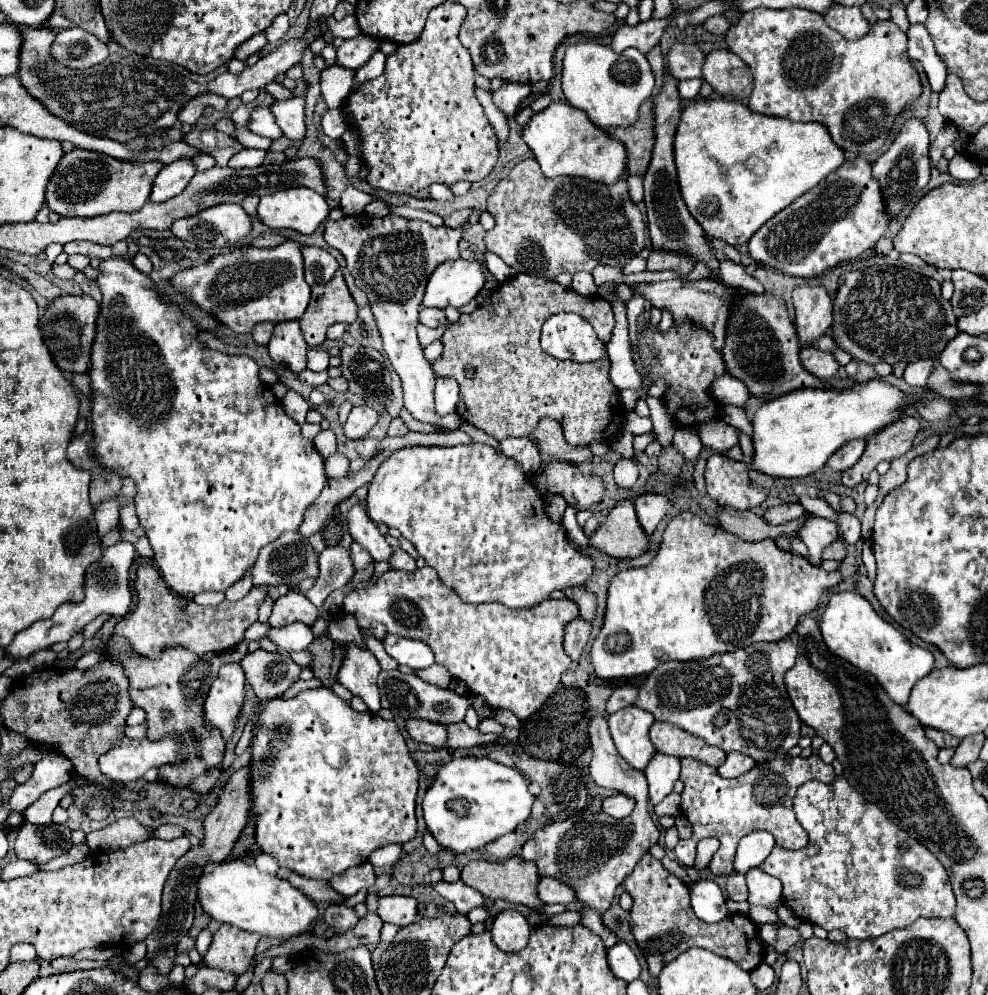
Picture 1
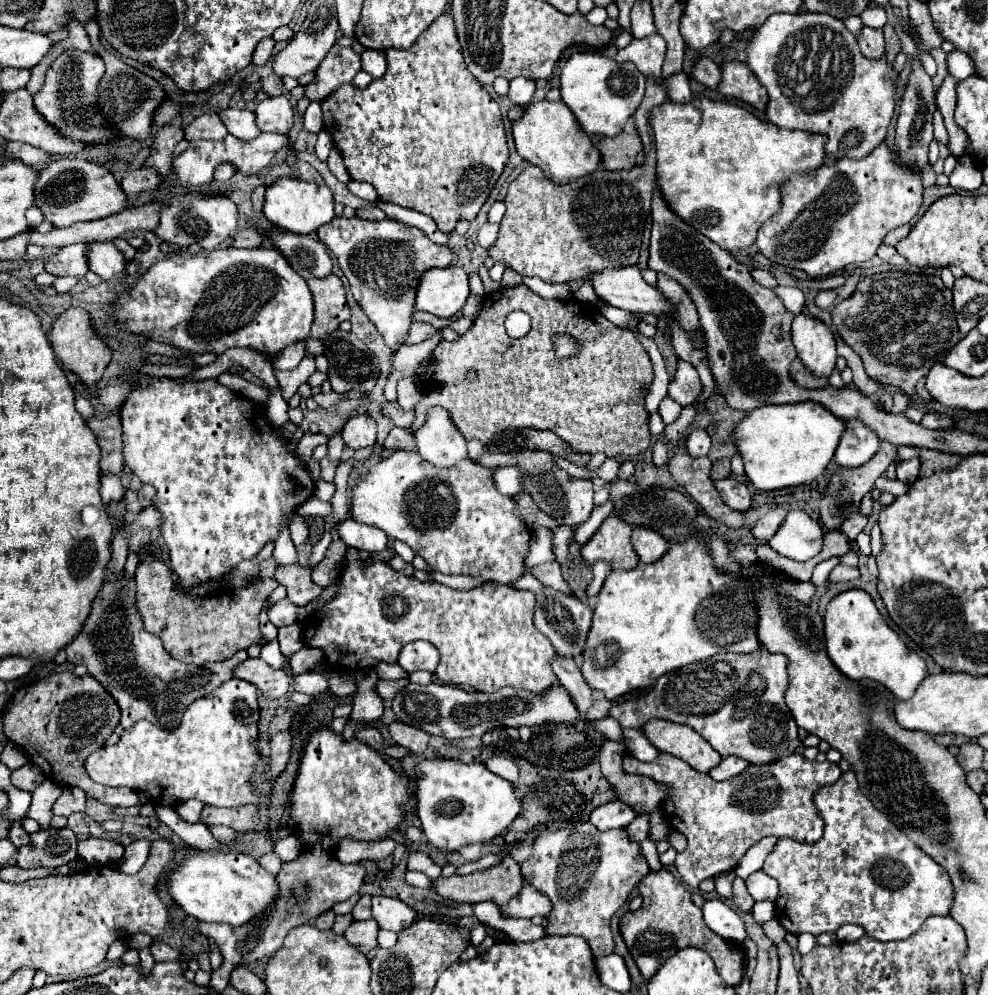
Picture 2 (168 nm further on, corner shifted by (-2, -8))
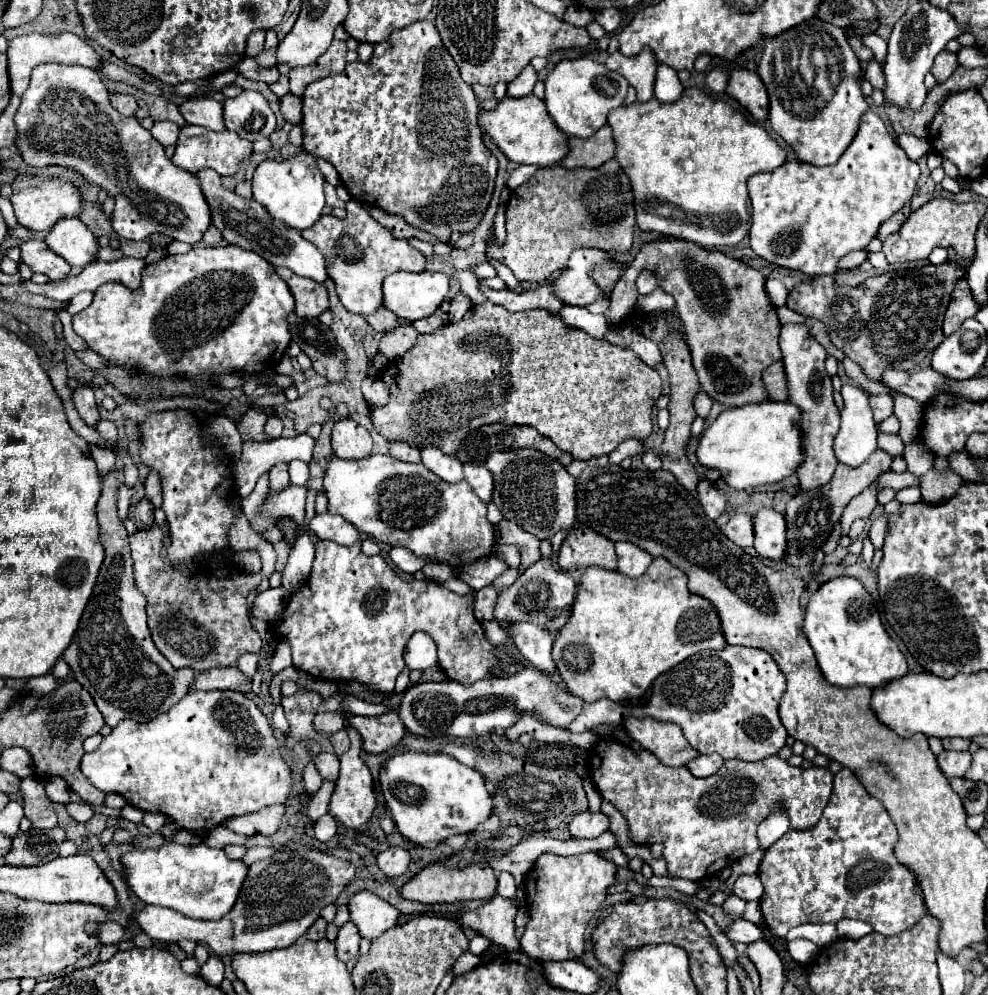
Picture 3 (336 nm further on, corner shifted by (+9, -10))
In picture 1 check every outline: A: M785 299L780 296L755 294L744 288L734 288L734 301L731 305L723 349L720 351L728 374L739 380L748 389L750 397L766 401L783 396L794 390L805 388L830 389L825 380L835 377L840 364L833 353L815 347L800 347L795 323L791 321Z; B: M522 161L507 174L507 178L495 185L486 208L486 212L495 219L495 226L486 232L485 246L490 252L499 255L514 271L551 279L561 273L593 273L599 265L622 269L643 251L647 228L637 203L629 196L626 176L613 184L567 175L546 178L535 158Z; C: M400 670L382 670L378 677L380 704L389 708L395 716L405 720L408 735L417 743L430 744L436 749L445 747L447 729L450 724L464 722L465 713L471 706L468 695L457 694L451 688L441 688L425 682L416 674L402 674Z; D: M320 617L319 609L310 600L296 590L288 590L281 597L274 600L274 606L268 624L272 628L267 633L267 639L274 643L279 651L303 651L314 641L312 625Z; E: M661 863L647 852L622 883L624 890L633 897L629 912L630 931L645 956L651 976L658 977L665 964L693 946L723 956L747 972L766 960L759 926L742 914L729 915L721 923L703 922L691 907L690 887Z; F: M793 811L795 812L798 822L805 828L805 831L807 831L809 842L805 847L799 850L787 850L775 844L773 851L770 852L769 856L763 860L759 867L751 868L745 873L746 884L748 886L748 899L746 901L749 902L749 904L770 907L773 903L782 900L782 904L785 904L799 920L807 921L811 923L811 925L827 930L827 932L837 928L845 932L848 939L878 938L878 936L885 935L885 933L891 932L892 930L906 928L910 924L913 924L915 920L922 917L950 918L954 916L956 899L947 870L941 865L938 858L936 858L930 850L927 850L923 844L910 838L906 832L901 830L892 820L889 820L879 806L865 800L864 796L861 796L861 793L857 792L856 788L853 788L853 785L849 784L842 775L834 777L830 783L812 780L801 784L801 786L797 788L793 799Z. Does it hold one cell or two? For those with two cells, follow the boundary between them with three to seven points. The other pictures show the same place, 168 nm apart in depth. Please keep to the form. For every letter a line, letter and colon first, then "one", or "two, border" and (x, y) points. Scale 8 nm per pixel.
A: two, border (801, 347), (798, 351), (800, 364), (823, 381)
B: one
C: two, border (405, 720), (413, 717), (422, 718), (430, 722), (440, 723), (445, 727)
D: two, border (272, 627), (296, 621), (306, 623), (311, 627)
E: one
F: two, border (757, 867), (774, 875), (780, 881), (782, 899)

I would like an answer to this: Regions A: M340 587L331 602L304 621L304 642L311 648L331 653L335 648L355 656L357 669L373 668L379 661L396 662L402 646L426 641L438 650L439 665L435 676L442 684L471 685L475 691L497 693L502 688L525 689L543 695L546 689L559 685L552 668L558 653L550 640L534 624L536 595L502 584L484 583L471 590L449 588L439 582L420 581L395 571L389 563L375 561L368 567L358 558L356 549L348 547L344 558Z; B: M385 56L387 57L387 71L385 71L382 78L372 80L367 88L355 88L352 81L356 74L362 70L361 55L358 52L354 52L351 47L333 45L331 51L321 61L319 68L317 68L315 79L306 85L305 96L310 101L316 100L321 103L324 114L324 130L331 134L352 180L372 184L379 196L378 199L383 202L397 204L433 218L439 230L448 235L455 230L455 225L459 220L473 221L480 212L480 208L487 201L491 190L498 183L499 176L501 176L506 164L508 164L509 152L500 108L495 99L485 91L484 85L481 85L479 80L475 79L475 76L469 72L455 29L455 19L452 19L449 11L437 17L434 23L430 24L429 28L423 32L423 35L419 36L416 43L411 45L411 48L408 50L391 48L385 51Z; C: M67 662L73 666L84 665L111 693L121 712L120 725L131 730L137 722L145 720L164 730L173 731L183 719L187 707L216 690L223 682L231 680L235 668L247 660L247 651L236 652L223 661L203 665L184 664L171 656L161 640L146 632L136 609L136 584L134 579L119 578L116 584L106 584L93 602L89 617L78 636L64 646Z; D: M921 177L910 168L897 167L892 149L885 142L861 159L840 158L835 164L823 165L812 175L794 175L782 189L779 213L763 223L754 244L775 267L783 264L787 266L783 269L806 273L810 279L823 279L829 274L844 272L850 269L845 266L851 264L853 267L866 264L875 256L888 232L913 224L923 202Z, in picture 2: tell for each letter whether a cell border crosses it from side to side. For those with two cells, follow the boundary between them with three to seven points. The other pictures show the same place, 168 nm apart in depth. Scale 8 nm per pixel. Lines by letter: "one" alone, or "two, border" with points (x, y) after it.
A: one
B: two, border (351, 83), (347, 82), (339, 85), (320, 102)
C: one
D: one

